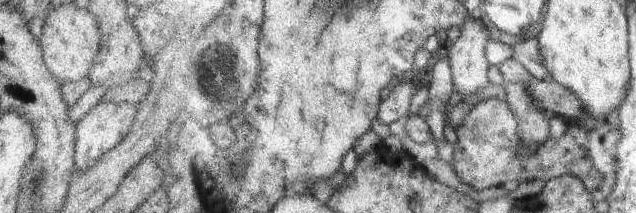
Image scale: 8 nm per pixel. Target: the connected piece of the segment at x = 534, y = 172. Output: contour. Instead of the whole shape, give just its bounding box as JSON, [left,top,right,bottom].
[453,96,604,192]

